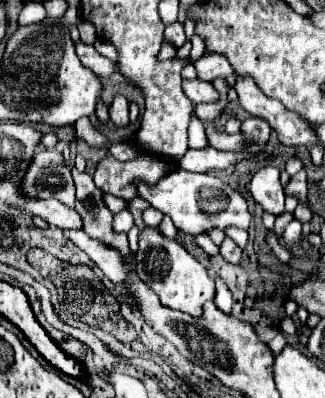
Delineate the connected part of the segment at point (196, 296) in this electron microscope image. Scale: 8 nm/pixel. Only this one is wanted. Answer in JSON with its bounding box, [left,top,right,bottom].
[135,226,215,316]

